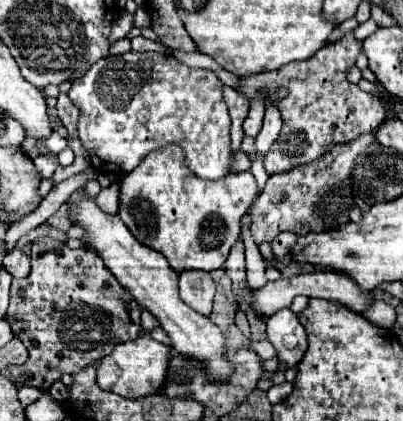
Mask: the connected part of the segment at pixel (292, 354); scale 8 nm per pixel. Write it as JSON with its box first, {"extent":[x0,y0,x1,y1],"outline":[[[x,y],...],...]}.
{"extent":[266,308,306,368],"outline":[[[284,308],[266,318],[266,332],[270,344],[276,348],[278,362],[286,368],[294,368],[306,352],[306,330],[298,324],[296,314],[290,308]]]}

